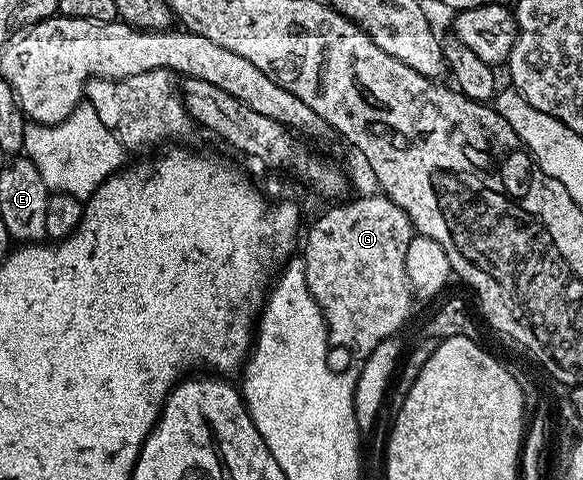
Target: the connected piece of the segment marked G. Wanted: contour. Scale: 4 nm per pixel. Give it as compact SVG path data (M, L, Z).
M380 192L369 194L366 198L357 198L354 202L350 200L342 201L340 204L333 204L330 210L325 210L313 222L313 227L309 230L309 235L303 238L303 246L305 242L305 255L303 261L305 263L305 275L307 276L307 288L311 288L311 296L315 296L315 300L319 304L319 308L325 317L325 323L329 329L329 344L330 347L341 350L350 350L353 354L358 354L361 360L364 360L372 352L375 347L383 340L394 337L398 333L396 331L409 318L409 313L412 312L413 300L408 295L408 290L405 287L405 271L407 261L407 244L411 244L411 238L415 231L413 221L407 216L407 212L403 212L403 208L399 208L393 203L390 198L386 198Z

